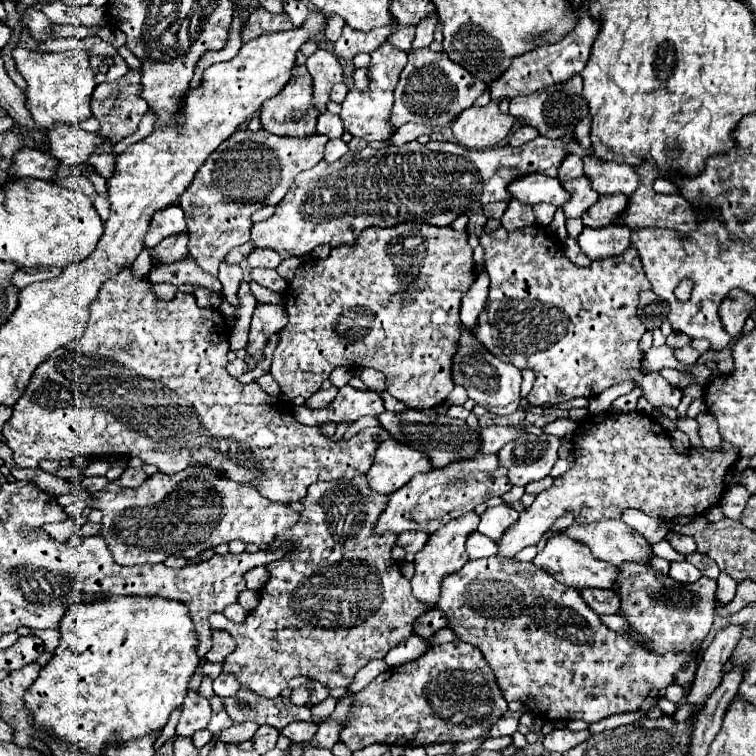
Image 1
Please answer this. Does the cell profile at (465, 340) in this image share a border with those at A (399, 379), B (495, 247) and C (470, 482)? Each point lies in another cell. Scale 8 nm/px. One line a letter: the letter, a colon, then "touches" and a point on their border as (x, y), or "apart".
A: touches (452, 356)
B: touches (494, 353)
C: apart

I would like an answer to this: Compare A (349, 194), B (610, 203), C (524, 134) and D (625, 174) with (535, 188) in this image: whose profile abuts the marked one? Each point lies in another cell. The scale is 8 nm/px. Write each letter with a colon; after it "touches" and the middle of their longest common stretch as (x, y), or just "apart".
A: touches (528, 176)
B: apart
C: apart
D: apart

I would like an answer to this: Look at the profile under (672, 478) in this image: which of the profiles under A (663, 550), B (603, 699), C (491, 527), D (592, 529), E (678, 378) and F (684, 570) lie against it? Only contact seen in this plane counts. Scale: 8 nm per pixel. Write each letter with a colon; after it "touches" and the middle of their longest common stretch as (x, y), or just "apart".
A: apart
B: touches (505, 557)
C: touches (507, 528)
D: touches (597, 520)
E: apart
F: apart

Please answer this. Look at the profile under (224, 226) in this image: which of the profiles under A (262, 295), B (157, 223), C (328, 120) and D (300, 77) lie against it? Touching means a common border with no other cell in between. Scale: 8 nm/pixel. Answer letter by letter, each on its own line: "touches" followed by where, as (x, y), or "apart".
A: apart
B: touches (184, 215)
C: touches (322, 134)
D: touches (286, 135)

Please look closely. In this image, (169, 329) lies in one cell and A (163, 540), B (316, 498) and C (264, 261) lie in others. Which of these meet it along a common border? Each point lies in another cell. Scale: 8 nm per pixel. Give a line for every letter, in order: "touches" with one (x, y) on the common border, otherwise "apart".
A: touches (227, 477)
B: touches (330, 480)
C: apart

